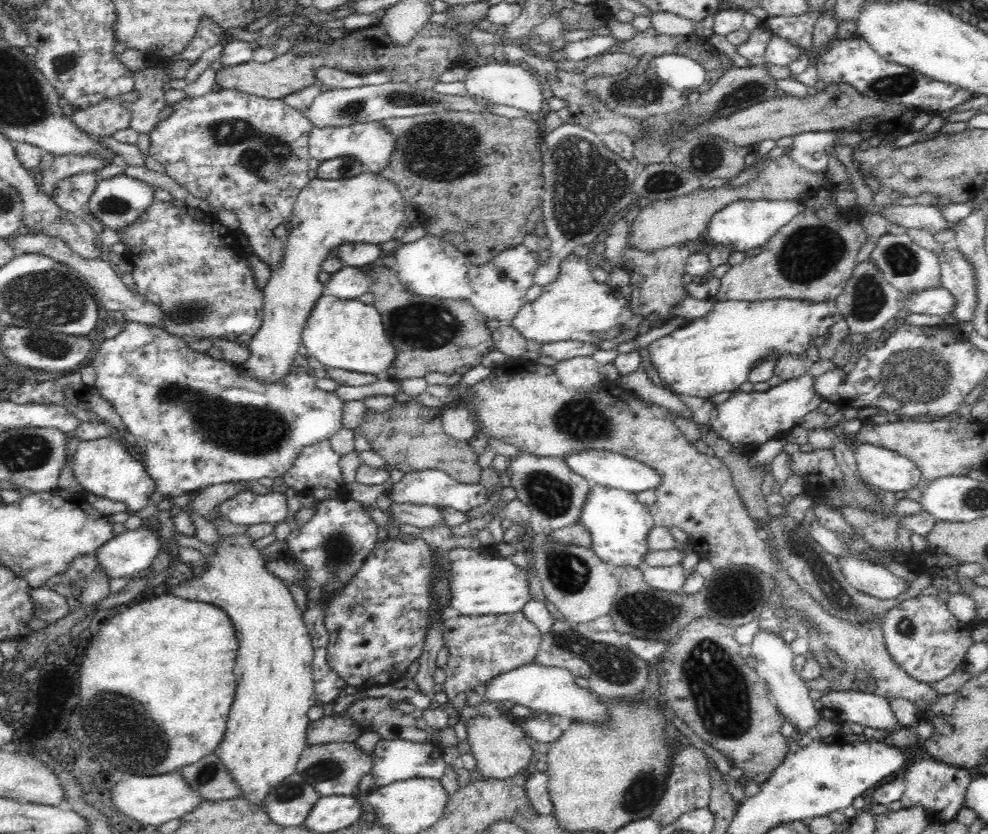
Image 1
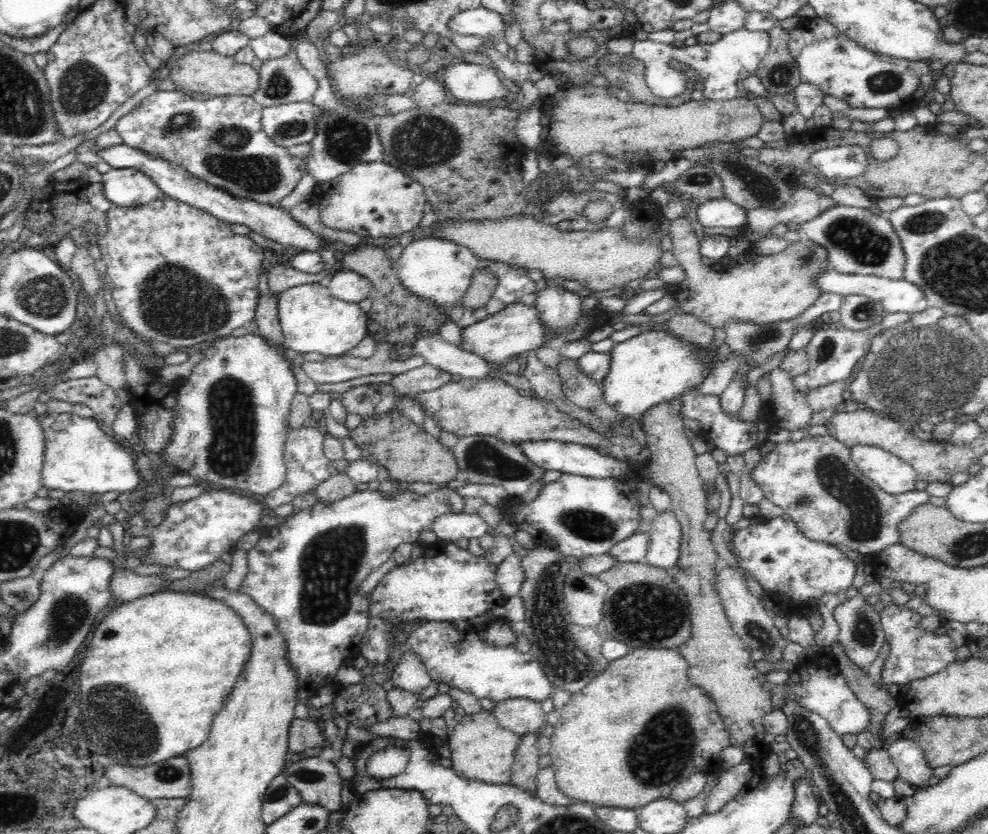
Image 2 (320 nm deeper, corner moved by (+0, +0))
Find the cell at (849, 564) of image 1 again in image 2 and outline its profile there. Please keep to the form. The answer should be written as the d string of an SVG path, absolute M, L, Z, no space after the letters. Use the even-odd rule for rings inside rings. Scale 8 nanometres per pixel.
M786 514L767 521L762 515L754 519L760 522L735 530L731 553L738 567L755 578L775 602L775 612L803 616L808 600L820 600L822 594L842 596L852 587L857 566L836 546L808 538Z

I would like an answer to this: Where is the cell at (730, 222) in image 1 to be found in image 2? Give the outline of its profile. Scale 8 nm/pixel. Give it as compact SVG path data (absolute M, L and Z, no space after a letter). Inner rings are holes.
M712 199L701 201L695 209L698 228L738 228L745 234L747 209L734 204L730 199Z

